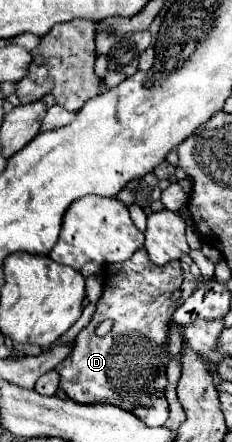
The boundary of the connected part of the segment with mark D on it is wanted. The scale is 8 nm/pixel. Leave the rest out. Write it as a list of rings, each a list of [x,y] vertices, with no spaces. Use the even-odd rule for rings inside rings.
[[[144,248],[136,250],[132,258],[128,258],[122,264],[108,264],[104,266],[104,292],[102,298],[96,304],[96,312],[92,316],[92,322],[76,336],[76,346],[70,352],[66,360],[62,360],[56,366],[56,372],[60,374],[60,388],[68,394],[68,398],[82,402],[82,404],[94,404],[94,402],[106,402],[114,404],[124,410],[134,410],[136,406],[146,406],[150,402],[152,394],[164,394],[166,390],[166,364],[168,364],[168,324],[172,320],[172,312],[178,304],[170,300],[172,292],[180,288],[184,282],[180,262],[168,262],[164,266],[154,266],[148,260],[148,254]],[[104,320],[114,320],[112,330],[100,338],[96,336],[96,326]]]

